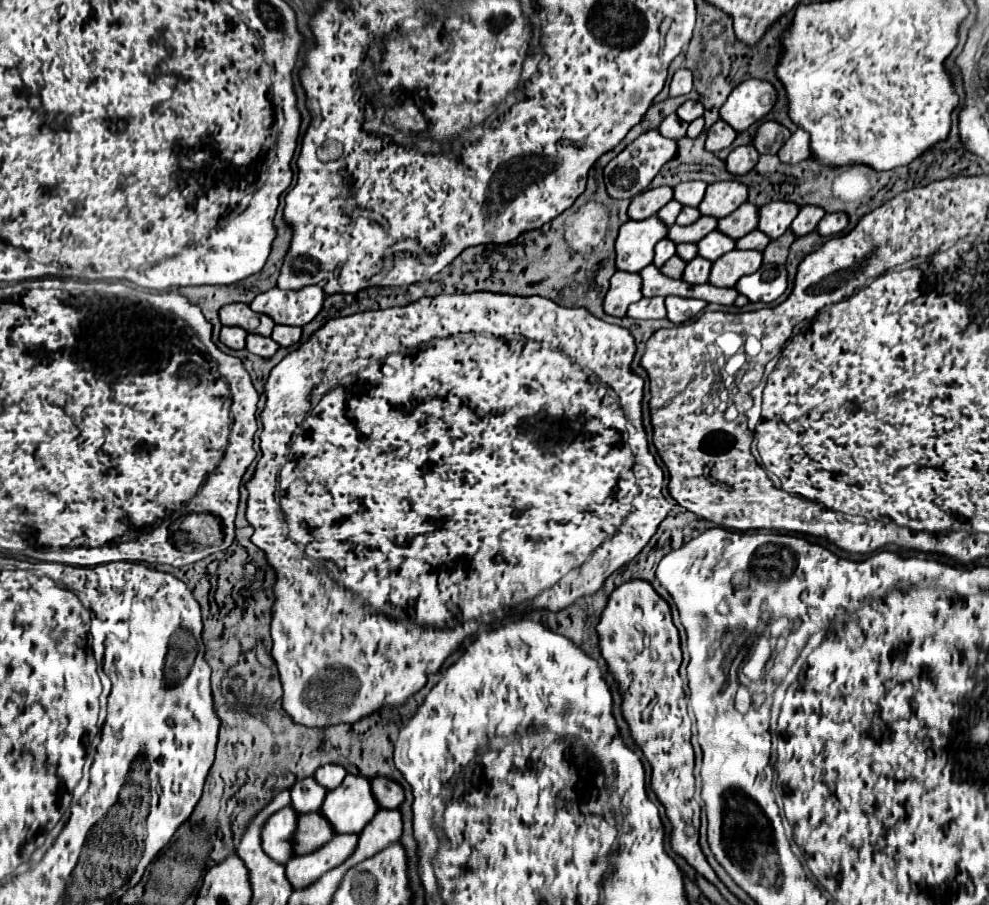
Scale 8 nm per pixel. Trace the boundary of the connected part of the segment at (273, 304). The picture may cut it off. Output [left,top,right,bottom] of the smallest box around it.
[249,285,325,327]

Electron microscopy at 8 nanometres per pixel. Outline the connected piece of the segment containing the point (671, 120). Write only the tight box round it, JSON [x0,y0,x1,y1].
[659,113,689,141]

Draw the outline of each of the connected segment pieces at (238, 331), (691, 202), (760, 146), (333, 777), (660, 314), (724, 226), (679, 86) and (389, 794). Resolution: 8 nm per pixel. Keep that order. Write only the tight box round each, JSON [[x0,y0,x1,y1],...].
[[221,327,247,349],[673,181,707,207],[751,121,791,155],[313,765,345,789],[627,297,665,319],[717,203,759,241],[669,69,693,97],[371,777,403,807]]

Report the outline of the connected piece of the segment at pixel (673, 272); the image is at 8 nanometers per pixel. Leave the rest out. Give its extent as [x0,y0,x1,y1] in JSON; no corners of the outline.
[661,255,685,279]

